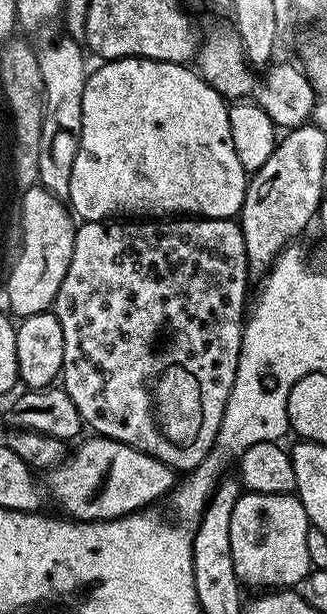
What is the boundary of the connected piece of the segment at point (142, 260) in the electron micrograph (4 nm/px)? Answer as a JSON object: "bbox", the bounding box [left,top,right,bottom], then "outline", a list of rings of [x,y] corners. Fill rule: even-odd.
{"bbox":[52,216,248,472],"outline":[[[178,216],[173,220],[107,220],[104,222],[82,222],[74,232],[74,247],[72,248],[72,260],[68,264],[68,272],[64,276],[64,284],[60,284],[60,292],[56,292],[52,313],[60,320],[60,329],[64,331],[64,364],[60,375],[60,386],[72,396],[72,404],[80,412],[83,423],[90,426],[95,435],[103,438],[111,438],[117,442],[128,444],[156,460],[160,460],[166,466],[173,466],[178,472],[192,472],[208,456],[212,444],[218,435],[220,420],[226,411],[226,401],[232,392],[232,384],[236,380],[236,368],[240,360],[240,348],[242,347],[242,328],[244,315],[248,310],[248,298],[246,302],[246,278],[248,279],[248,267],[246,264],[246,249],[244,248],[244,236],[242,227],[237,221],[228,218],[200,218],[197,216]]]}

